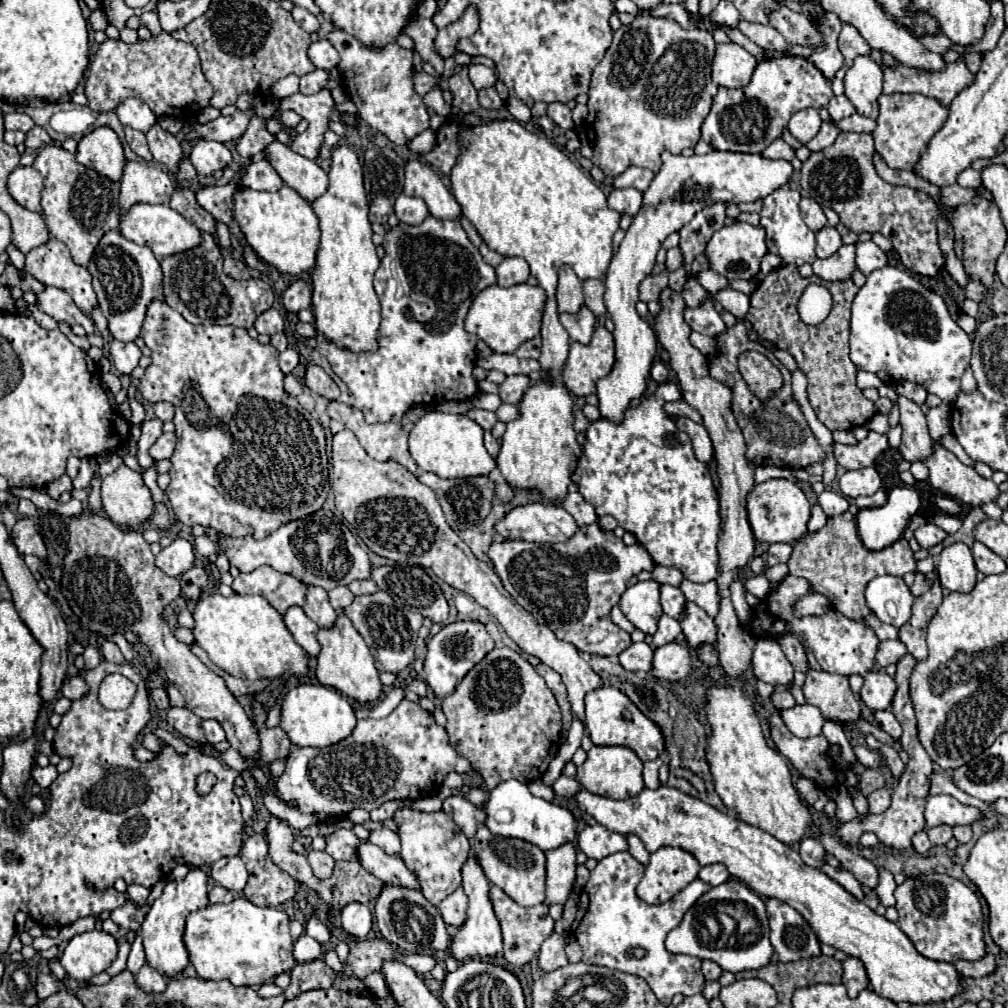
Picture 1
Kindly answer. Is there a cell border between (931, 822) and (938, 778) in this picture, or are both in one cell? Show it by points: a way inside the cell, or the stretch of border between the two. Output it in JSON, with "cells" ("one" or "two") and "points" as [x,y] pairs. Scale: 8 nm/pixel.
{"cells":"two","points":[[929,795],[945,794],[952,796],[952,798],[956,798],[964,806],[979,808],[984,816]]}

